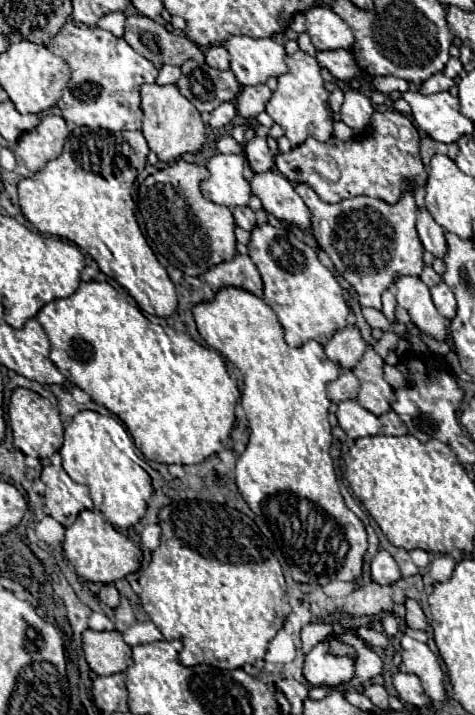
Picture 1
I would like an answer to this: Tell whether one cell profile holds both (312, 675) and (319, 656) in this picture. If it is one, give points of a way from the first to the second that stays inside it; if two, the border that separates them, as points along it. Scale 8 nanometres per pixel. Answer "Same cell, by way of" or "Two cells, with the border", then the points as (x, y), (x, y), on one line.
Same cell, by way of (316, 672)

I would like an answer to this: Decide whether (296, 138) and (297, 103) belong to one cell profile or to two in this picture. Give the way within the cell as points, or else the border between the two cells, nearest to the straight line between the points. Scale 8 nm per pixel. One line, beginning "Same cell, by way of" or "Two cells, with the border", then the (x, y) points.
Same cell, by way of (297, 138)

